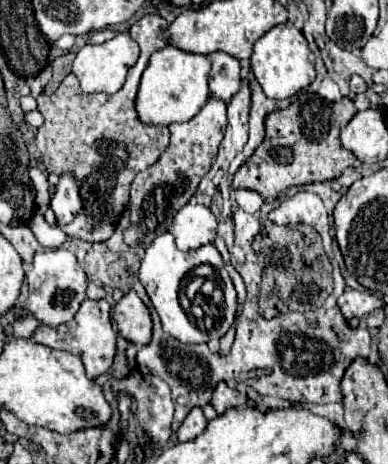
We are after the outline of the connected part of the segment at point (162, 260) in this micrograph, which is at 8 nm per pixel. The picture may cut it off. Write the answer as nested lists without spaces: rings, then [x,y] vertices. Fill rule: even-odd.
[[[163,231],[159,233],[151,245],[147,247],[145,251],[145,257],[141,261],[141,269],[139,269],[139,281],[141,285],[145,287],[147,295],[151,297],[151,303],[155,307],[155,311],[159,313],[161,317],[161,323],[163,323],[163,331],[173,335],[175,339],[179,339],[181,343],[209,343],[211,339],[215,337],[223,337],[223,329],[229,329],[233,325],[233,321],[236,320],[237,309],[237,293],[235,291],[233,282],[225,268],[225,261],[221,257],[221,253],[217,251],[215,245],[203,245],[199,249],[191,249],[191,251],[181,251],[177,249],[175,245],[175,237],[171,231]],[[197,265],[211,265],[213,269],[216,269],[221,276],[221,291],[225,291],[225,295],[221,295],[221,303],[217,303],[217,309],[223,309],[223,313],[213,313],[213,315],[203,315],[199,319],[199,325],[193,323],[189,319],[189,315],[185,315],[181,303],[179,303],[179,289],[181,289],[181,279],[191,271],[195,269]]]

